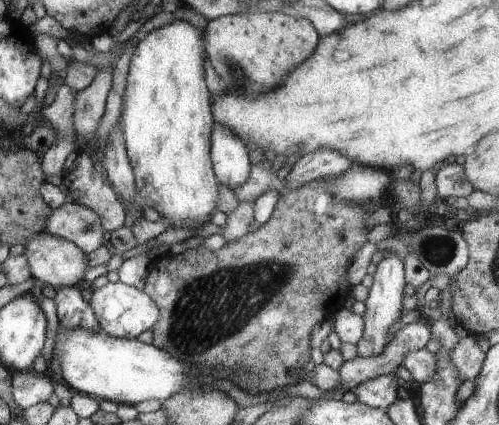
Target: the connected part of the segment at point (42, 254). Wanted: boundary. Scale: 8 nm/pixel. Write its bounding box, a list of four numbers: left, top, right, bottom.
[24,232,90,290]

